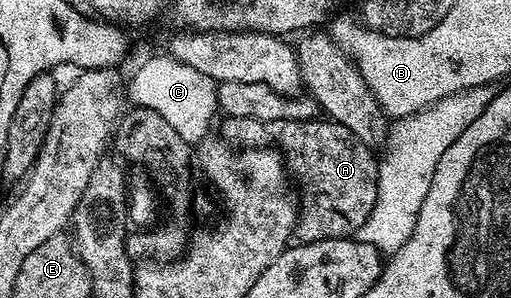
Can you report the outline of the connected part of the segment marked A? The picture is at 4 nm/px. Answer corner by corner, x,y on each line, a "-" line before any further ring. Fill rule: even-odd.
226,117
224,119
225,123
221,126
221,131
219,131
220,137
224,141
232,144
234,147
241,148
243,144
249,144
251,148
257,148
253,146
269,146
274,142
279,149
285,153
285,162
287,165
293,169
293,174
297,177
297,182
301,185
301,198
299,194
299,213
297,216
297,226
293,229
293,238
296,239
298,243
302,242
318,242
319,240
335,240
336,238
347,238
356,235
357,230
361,225
371,216
372,208
375,206
376,202
376,188
377,188
377,170
378,170
378,159
373,154
374,151
367,144
363,144
363,140
359,140
355,136
355,132
351,132
351,128
343,128
343,124
334,122
332,120
310,120
308,122
296,122
295,120
271,120
270,122
260,122
259,120
249,120
244,122
242,118
231,118

